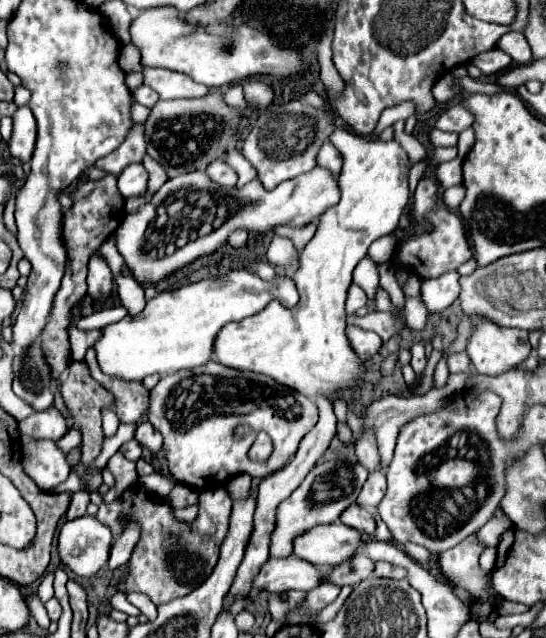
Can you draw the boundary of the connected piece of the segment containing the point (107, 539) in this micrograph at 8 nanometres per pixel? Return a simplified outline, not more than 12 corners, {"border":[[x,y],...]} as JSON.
{"border":[[96,518],[68,520],[58,556],[78,578],[94,576],[112,534]]}

